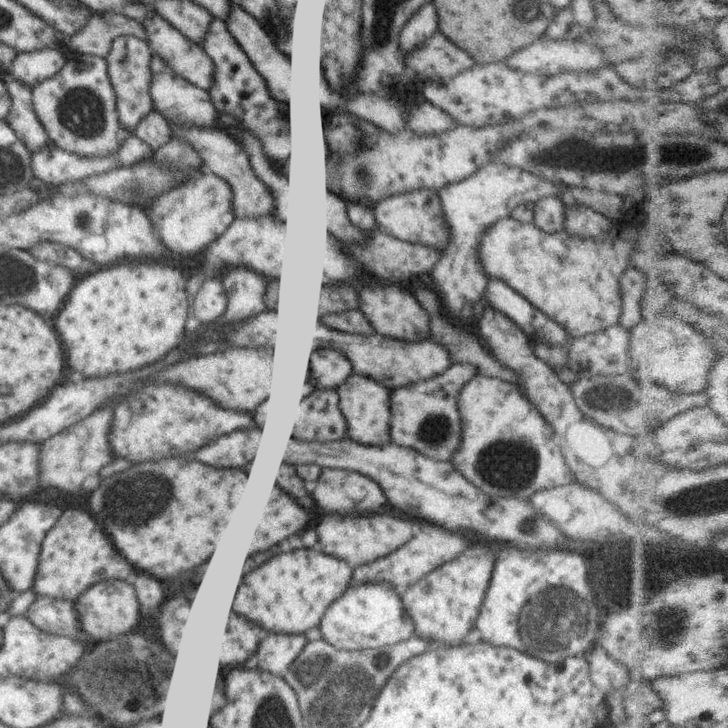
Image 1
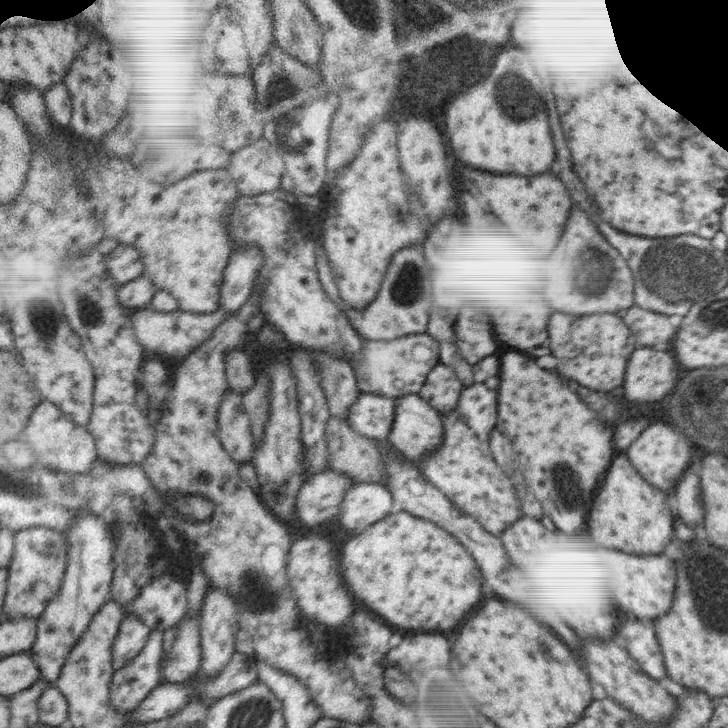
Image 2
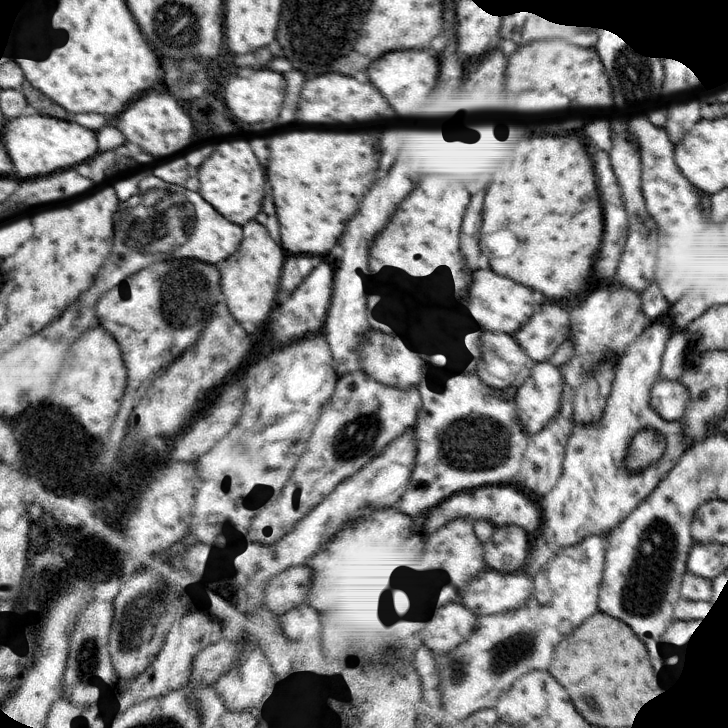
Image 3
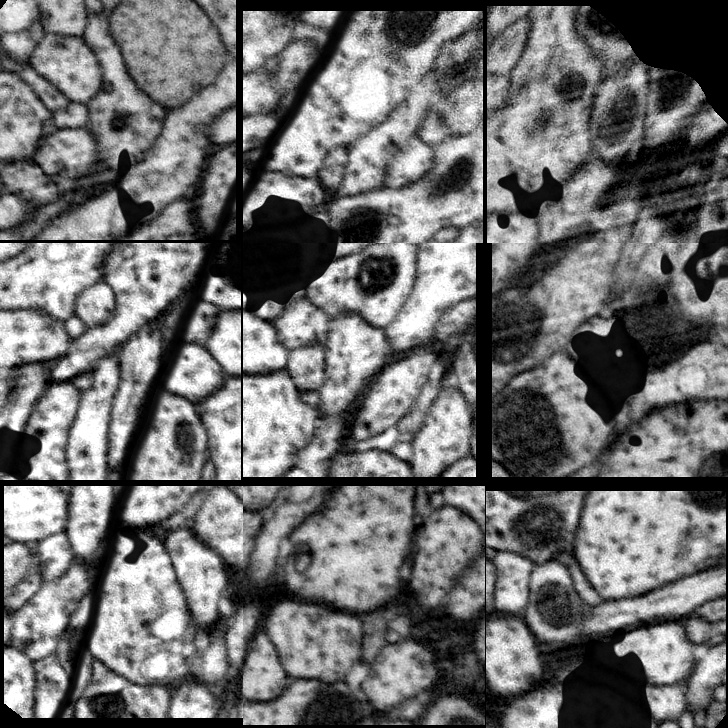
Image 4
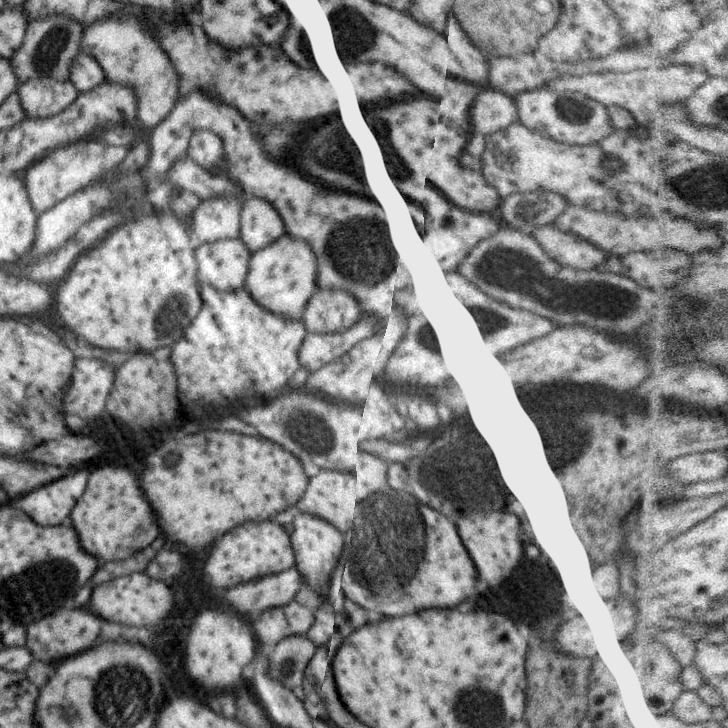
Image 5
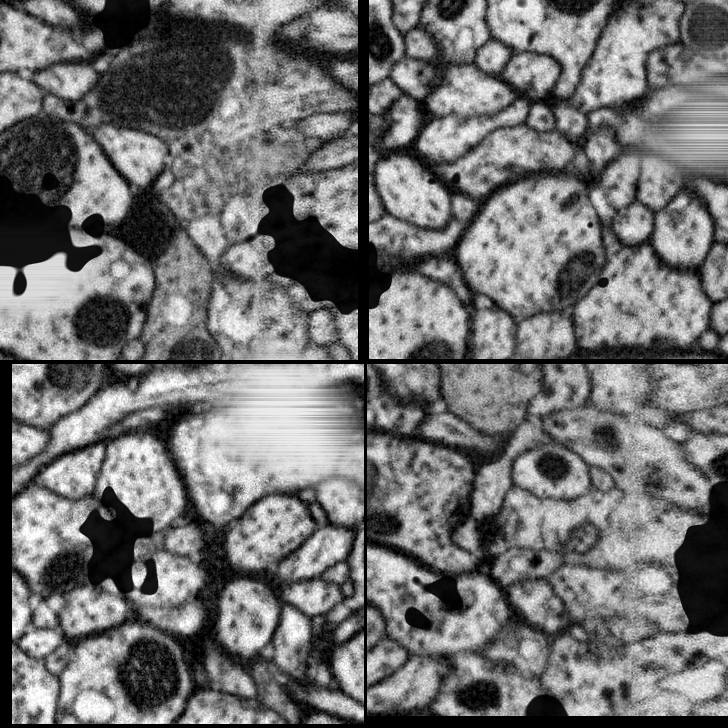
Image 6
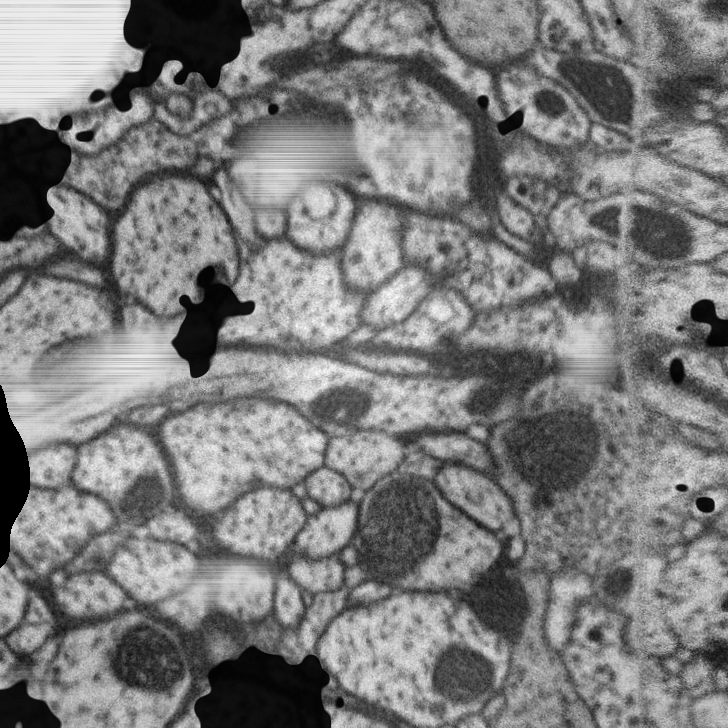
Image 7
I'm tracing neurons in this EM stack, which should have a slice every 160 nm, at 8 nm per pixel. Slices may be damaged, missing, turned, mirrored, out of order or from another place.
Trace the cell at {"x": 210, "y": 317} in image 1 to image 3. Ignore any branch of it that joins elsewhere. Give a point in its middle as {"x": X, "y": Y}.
{"x": 496, "y": 305}

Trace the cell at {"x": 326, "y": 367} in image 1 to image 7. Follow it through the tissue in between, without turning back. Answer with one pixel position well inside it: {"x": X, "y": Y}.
{"x": 317, "y": 218}

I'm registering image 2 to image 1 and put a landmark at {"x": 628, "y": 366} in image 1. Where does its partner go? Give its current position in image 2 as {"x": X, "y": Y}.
{"x": 262, "y": 135}

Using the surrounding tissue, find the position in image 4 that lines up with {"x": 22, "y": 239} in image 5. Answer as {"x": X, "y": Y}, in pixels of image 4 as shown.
{"x": 69, "y": 503}

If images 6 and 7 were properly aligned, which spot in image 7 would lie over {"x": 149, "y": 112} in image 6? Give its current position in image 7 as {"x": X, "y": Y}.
{"x": 515, "y": 481}

